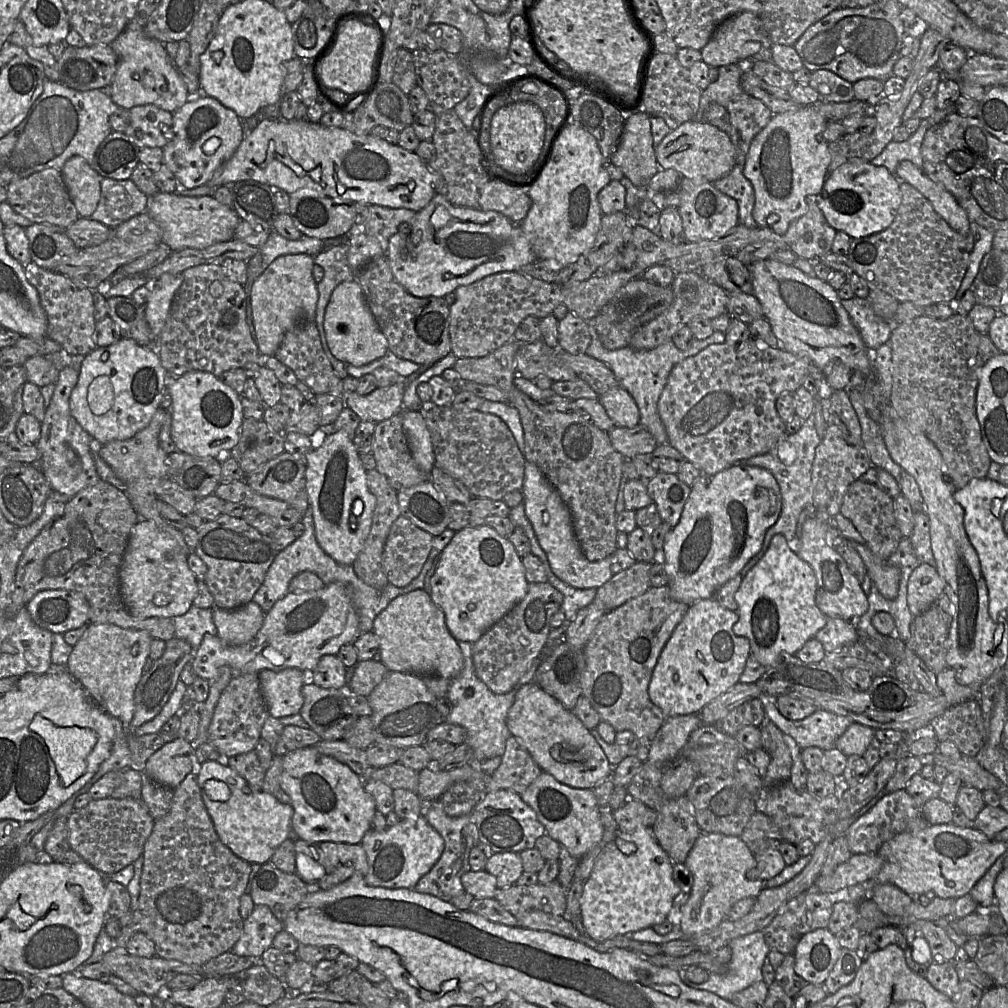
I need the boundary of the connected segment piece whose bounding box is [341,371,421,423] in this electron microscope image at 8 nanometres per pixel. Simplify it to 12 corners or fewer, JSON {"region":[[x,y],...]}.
{"region":[[421,375],[401,377],[367,395],[341,396],[361,420],[379,423],[403,411],[407,384]]}

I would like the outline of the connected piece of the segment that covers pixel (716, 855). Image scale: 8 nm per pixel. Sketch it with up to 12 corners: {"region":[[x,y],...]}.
{"region":[[702,832],[684,862],[683,938],[709,931],[765,882],[739,836]]}

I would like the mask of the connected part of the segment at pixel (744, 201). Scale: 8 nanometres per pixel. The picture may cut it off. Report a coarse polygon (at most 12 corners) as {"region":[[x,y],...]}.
{"region":[[736,164],[715,188],[736,200],[739,224],[758,228],[755,194]]}

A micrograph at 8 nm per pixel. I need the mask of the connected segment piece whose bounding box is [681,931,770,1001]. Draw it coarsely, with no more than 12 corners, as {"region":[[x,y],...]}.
{"region":[[762,931],[731,940],[725,971],[690,988],[728,1001],[762,981],[770,948]]}

